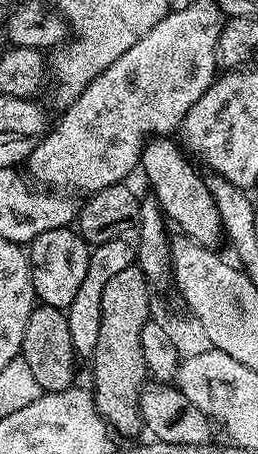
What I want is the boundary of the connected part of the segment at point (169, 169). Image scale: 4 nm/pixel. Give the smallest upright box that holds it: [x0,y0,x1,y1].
[138,137,224,248]

